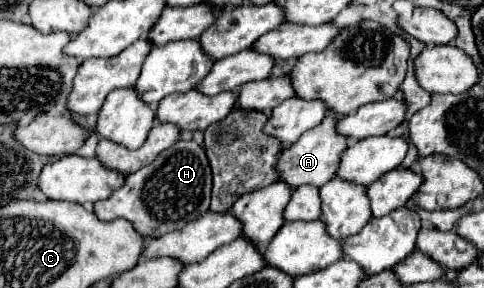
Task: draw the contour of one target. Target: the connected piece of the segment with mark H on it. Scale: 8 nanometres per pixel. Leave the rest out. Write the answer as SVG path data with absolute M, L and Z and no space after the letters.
M180 140L162 154L158 154L152 164L140 168L134 174L128 174L124 184L114 190L110 198L94 202L94 214L100 220L124 218L132 222L134 230L144 238L154 234L162 236L180 230L188 222L208 212L210 190L212 174L204 146L196 144L194 140Z

